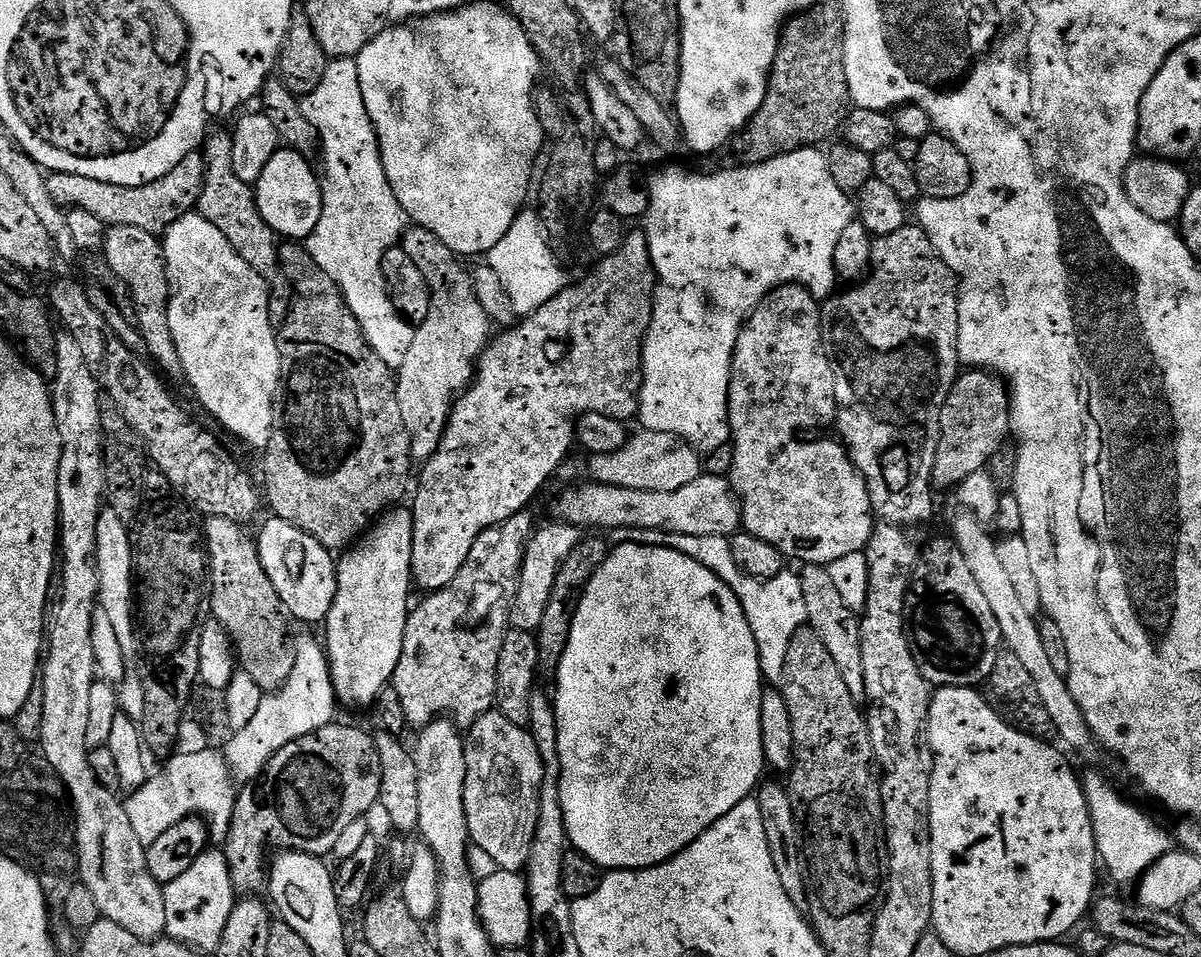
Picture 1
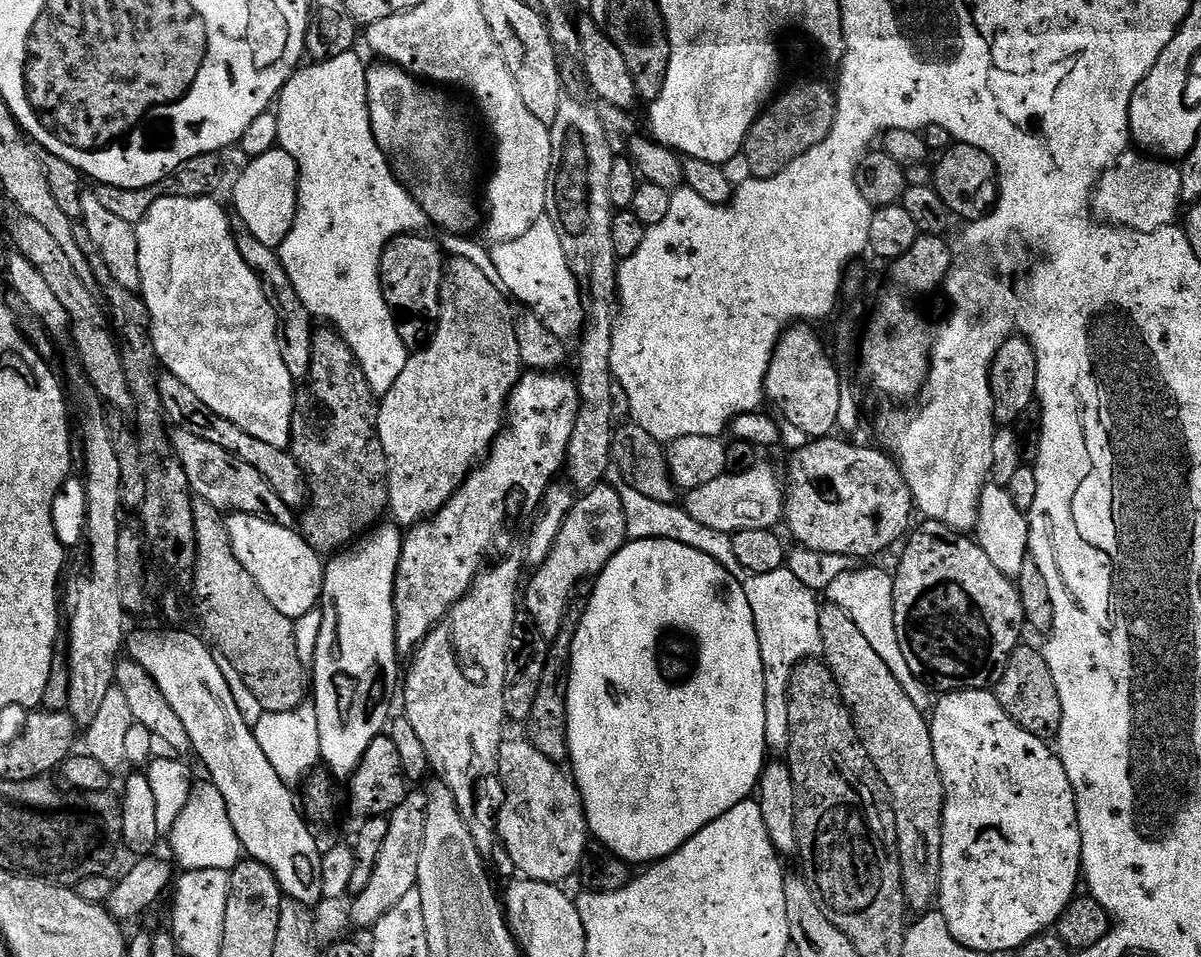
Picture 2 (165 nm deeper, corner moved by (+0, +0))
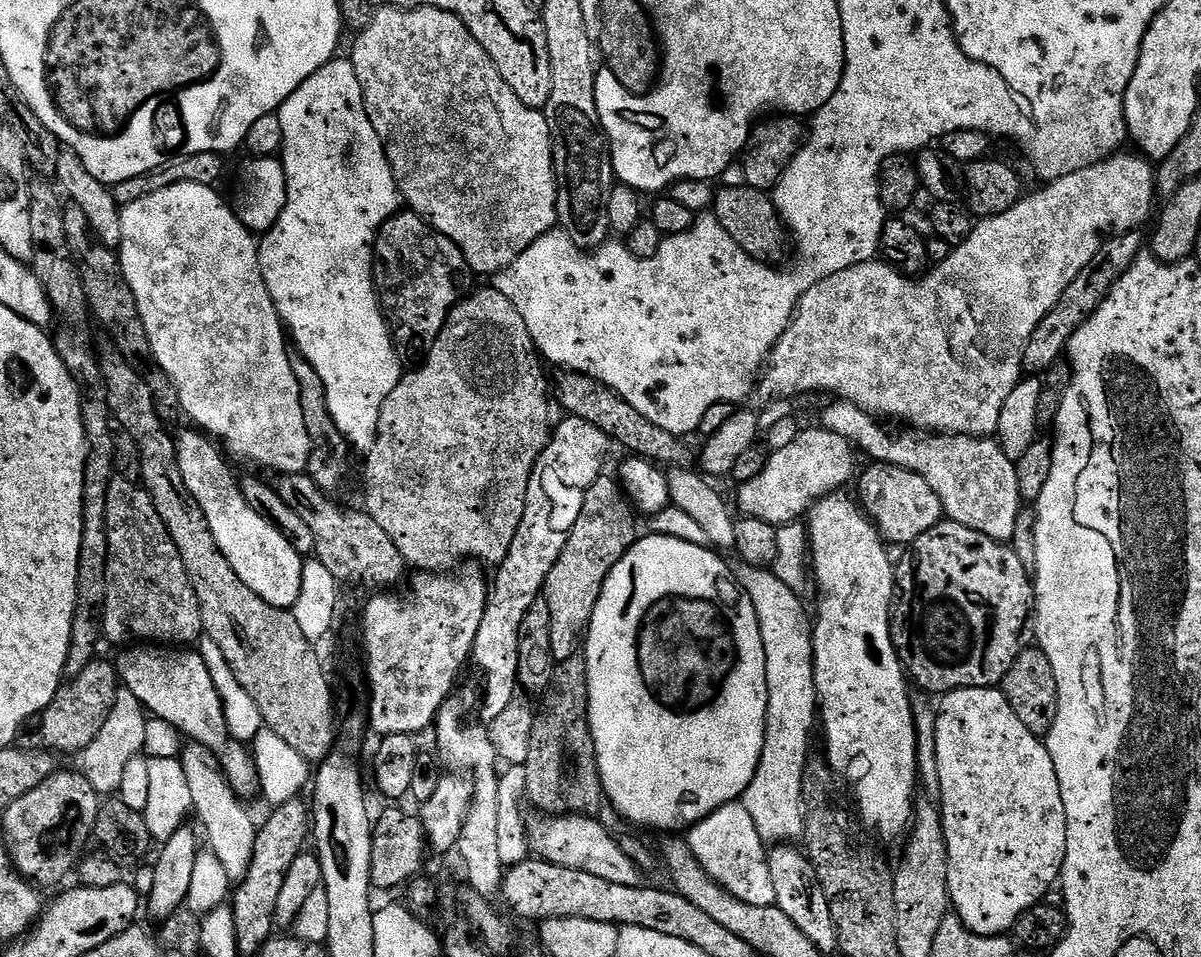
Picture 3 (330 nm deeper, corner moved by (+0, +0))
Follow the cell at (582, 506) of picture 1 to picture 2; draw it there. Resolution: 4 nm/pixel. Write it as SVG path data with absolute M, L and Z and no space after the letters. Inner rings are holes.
M756 464L745 472L731 472L687 493L686 507L690 518L694 518L694 522L702 522L702 526L710 526L710 530L729 534L742 530L775 529L776 523L779 525L784 518L786 492L781 477L779 480L768 464Z

